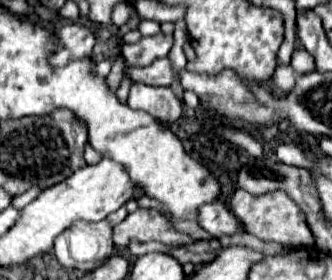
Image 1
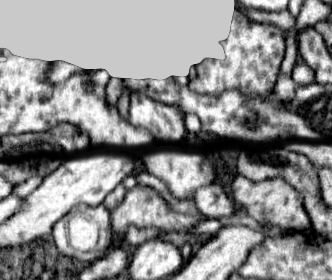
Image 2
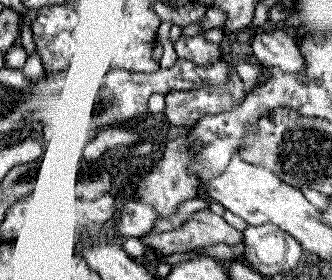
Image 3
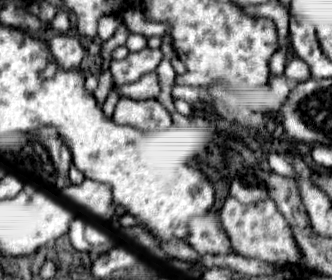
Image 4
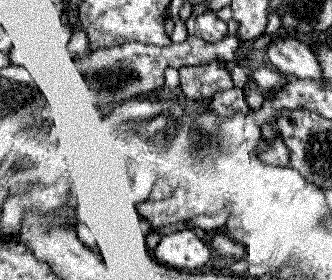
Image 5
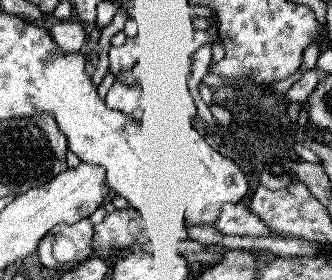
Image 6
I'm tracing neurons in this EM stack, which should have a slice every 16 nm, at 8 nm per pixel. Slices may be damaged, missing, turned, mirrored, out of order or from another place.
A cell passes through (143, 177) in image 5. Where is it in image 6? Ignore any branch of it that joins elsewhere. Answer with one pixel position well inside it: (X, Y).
(234, 220)

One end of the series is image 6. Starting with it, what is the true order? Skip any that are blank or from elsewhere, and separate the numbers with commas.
6, 4, 1, 2, 3, 5

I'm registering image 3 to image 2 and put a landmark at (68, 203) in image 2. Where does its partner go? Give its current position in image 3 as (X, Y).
(281, 220)

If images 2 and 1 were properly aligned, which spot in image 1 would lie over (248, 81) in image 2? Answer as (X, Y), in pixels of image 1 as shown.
(247, 62)

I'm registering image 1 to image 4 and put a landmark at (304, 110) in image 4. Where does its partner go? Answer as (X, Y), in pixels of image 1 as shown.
(311, 102)

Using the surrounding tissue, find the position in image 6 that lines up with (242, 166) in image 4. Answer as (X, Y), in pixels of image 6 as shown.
(270, 157)

